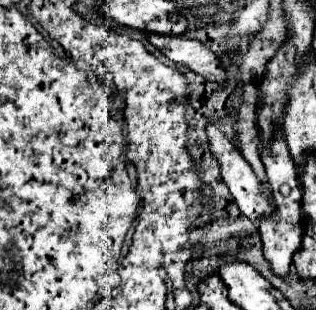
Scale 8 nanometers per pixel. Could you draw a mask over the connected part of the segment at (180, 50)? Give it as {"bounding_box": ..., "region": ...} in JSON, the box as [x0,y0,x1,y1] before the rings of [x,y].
{"bounding_box":[148,33,226,83],"region":[[[152,33],[148,39],[170,61],[188,67],[190,71],[202,75],[206,81],[224,83],[226,73],[222,71],[216,55],[210,49],[206,49],[200,41],[186,39],[186,37],[160,37],[156,33]]]}

